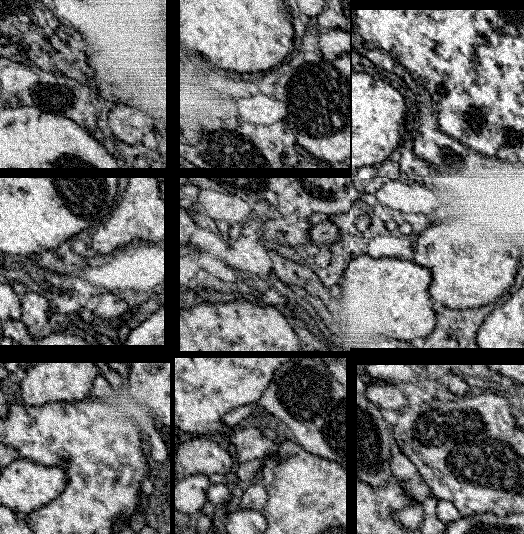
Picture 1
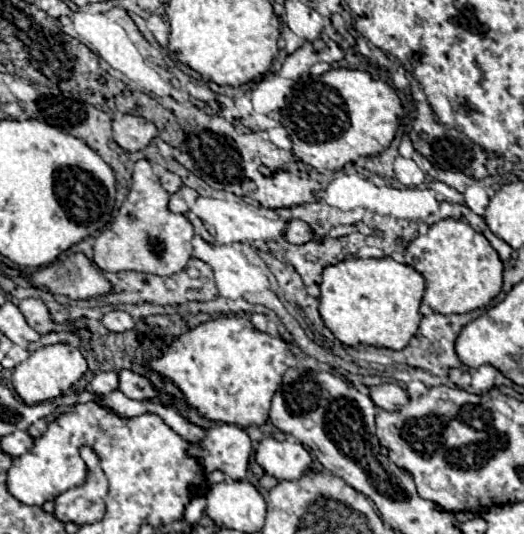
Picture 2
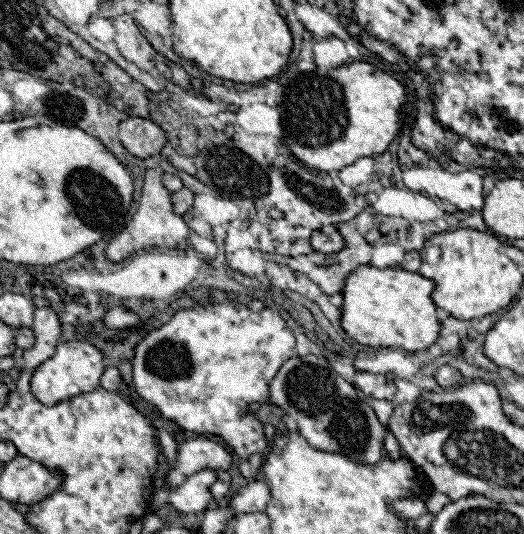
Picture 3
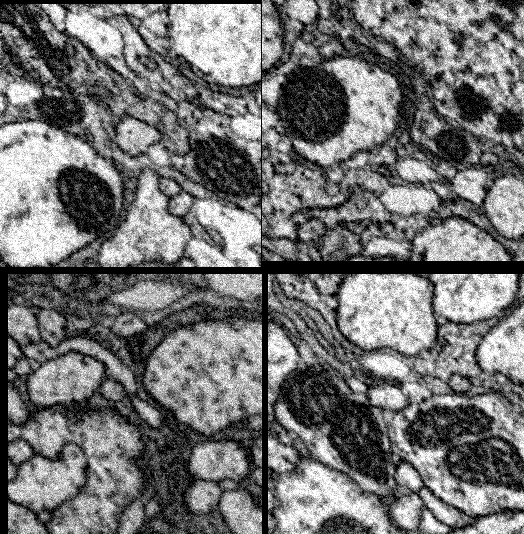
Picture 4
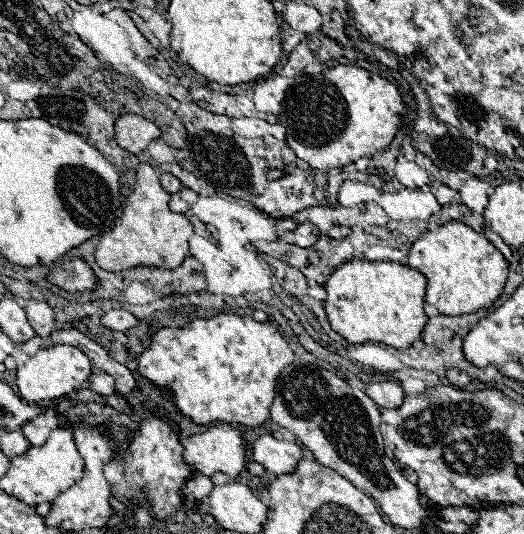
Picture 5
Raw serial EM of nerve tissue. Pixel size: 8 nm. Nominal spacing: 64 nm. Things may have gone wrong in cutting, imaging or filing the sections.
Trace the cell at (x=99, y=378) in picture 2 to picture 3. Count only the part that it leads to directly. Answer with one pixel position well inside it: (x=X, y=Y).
(x=111, y=380)

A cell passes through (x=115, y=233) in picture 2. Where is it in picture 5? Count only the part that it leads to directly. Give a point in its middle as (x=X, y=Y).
(x=150, y=234)

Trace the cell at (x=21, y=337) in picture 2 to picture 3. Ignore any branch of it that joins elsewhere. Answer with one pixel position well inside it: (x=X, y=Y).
(x=17, y=311)

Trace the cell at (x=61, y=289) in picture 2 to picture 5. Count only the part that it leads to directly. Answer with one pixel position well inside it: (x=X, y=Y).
(x=77, y=276)

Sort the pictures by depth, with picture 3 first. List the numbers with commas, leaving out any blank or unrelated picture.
3, 1, 4, 5, 2

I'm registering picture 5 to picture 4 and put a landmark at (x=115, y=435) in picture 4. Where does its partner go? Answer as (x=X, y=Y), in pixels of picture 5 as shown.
(x=107, y=429)

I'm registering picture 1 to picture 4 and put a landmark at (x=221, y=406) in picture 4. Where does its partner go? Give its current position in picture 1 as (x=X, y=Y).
(x=209, y=402)

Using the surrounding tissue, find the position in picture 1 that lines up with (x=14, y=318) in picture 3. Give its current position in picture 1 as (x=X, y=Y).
(x=3, y=307)

